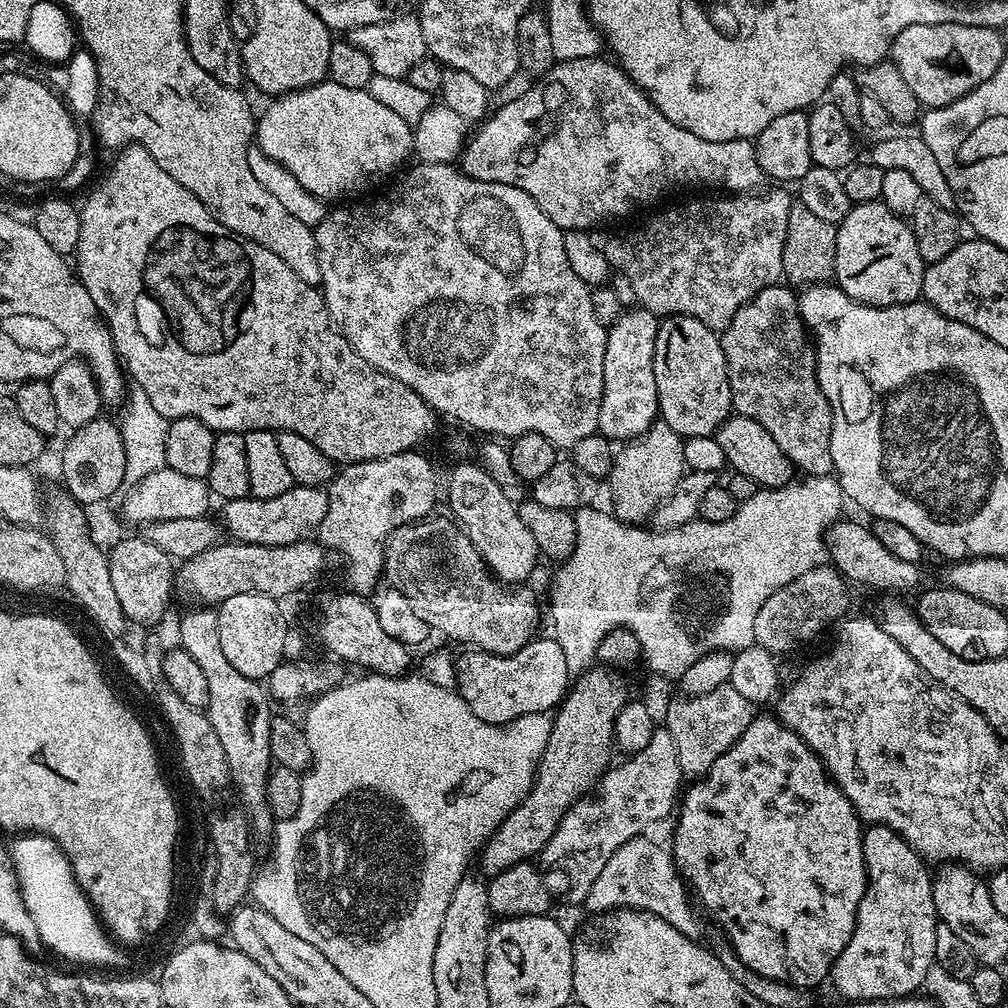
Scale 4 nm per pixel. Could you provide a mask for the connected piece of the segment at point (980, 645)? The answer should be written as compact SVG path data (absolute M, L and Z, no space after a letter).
M941 586L929 592L921 591L914 603L914 611L920 621L950 650L950 654L958 654L963 660L998 660L998 614L999 608L990 606L971 596L962 594L957 588Z

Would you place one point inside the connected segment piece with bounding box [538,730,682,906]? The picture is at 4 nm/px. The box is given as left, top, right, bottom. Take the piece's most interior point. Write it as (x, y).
(631, 797)

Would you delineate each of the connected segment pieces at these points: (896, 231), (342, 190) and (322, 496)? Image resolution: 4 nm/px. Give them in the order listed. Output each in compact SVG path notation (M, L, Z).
M879 200L866 202L865 204L854 204L852 209L846 214L844 221L838 225L836 230L836 274L834 277L835 287L840 288L852 300L858 301L859 304L868 304L871 308L889 308L895 304L914 304L921 299L924 290L924 260L918 254L918 242L914 242L912 225L903 216L896 216L890 211L885 204Z
M321 82L313 84L311 88L301 88L299 92L289 92L279 98L271 101L272 105L264 112L264 117L259 117L256 134L254 137L255 143L262 149L263 152L270 158L283 165L284 168L290 170L294 174L294 178L302 183L306 190L310 190L312 194L319 197L325 202L338 202L340 198L354 198L363 195L364 191L370 189L372 186L378 185L384 177L391 177L400 167L404 160L412 154L412 134L413 127L405 122L404 118L399 117L394 110L390 110L390 106L382 106L382 102L378 102L378 98L374 98L367 90L363 88L347 88L346 86L338 86L331 82Z
M294 486L286 490L286 494L278 494L278 498L259 500L249 495L241 500L230 500L223 505L224 520L222 528L228 532L233 541L242 544L261 544L262 546L286 546L299 540L307 540L315 537L322 526L322 518L326 518L326 506L328 505L328 494L323 487L301 488Z

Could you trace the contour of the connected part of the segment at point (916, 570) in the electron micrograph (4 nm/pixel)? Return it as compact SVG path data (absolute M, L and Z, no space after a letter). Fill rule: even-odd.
M839 519L826 533L826 547L828 550L828 560L831 567L835 568L845 581L853 585L866 584L874 588L882 588L888 594L904 594L911 588L919 589L920 584L920 564L902 562L878 542L878 538L873 534L871 527L863 528L860 524L855 524L852 520Z

